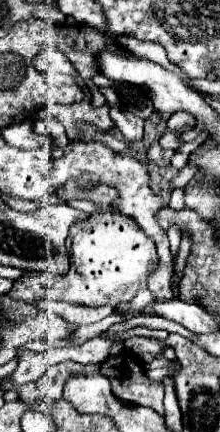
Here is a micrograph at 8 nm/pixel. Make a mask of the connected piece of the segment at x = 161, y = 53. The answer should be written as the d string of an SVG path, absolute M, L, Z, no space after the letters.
M127 35L118 36L118 40L131 52L139 56L149 58L150 60L161 64L166 70L175 72L179 77L181 77L181 68L177 65L170 64L165 49L161 46L161 44L150 41L142 41Z

